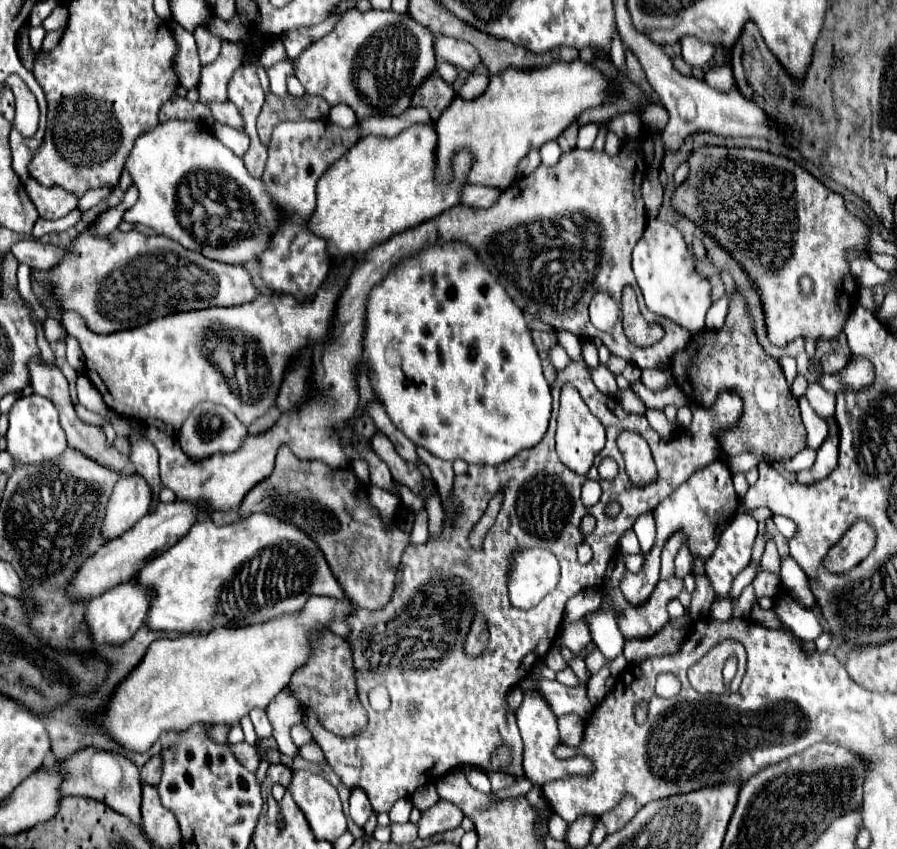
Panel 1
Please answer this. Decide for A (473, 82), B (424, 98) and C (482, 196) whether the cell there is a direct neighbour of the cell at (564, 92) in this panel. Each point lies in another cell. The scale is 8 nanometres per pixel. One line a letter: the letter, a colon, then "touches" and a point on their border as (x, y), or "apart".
A: touches (477, 96)
B: touches (446, 107)
C: touches (485, 185)

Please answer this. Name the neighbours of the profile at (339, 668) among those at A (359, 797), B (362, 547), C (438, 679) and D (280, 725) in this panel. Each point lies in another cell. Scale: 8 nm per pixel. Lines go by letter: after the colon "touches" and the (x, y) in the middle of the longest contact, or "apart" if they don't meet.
A: apart
B: apart
C: touches (358, 698)
D: touches (295, 699)

